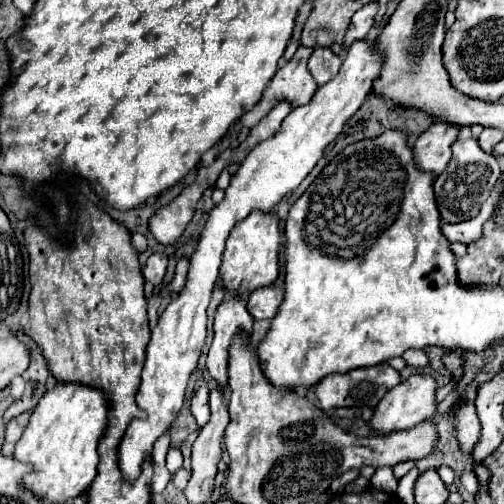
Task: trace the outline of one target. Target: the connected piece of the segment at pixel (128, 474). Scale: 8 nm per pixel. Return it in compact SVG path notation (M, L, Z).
M355 40L347 50L347 58L339 74L325 86L319 86L311 102L293 108L291 114L283 120L281 130L273 138L259 142L257 148L253 148L253 152L243 160L235 176L231 176L231 184L225 190L225 200L209 212L209 220L201 232L197 250L191 256L185 288L165 308L157 326L151 332L151 342L145 352L147 358L141 374L141 386L137 390L137 406L147 412L147 418L133 418L117 448L119 470L125 482L133 484L139 478L145 460L149 460L153 454L153 444L171 426L171 420L175 420L181 410L189 376L197 366L205 342L205 310L209 306L213 284L219 278L219 266L223 260L225 240L229 232L237 222L247 218L251 210L273 210L285 194L289 194L303 182L303 178L323 156L327 144L337 138L347 118L351 118L353 112L359 110L365 96L373 90L373 82L377 80L381 68L383 52L377 46L377 40Z

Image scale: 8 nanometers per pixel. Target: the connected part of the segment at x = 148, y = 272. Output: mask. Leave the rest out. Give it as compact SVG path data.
M151 254L147 258L145 268L143 268L145 280L151 282L153 286L159 286L163 282L165 272L167 272L167 264L169 264L169 258L165 254Z

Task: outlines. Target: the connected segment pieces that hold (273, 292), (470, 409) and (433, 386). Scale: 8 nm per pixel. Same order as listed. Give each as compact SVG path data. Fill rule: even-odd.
M271 284L257 288L255 292L249 294L247 310L255 320L273 320L281 302L283 302L283 290Z
M467 402L463 404L457 414L455 414L455 424L457 424L457 436L459 436L459 442L461 442L461 448L465 452L471 452L475 442L479 440L479 432L481 432L481 424L479 424L479 418L475 414L475 406L473 402Z
M423 372L411 374L407 380L403 380L401 384L397 384L395 388L391 388L383 396L383 400L375 408L375 414L371 418L371 426L379 434L383 434L383 432L393 432L393 430L407 430L411 426L417 426L423 420L433 418L435 412L437 412L435 390L437 390L437 382L435 382L433 376L423 374Z

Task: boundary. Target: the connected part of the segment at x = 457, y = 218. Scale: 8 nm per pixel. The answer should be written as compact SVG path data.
M457 140L453 144L453 158L447 166L447 170L443 174L439 174L435 178L435 198L437 198L437 206L441 212L441 220L445 224L457 224L457 222L465 222L471 220L479 214L483 202L489 198L497 178L501 176L501 168L497 164L497 160L483 152L477 144L477 140Z

